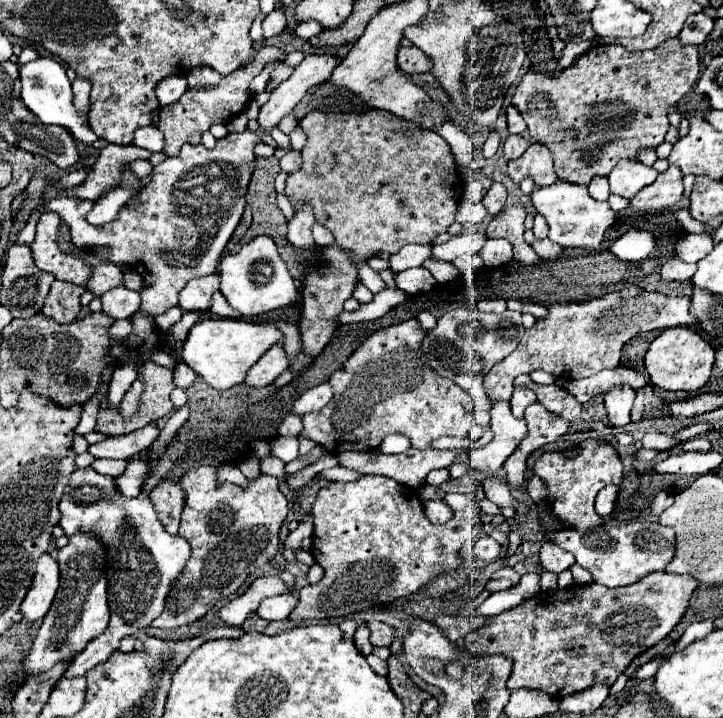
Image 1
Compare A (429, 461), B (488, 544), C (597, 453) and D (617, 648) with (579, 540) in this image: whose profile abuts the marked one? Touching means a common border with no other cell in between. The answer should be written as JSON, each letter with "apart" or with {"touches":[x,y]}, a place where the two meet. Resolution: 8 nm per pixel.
{"A":"apart","B":"apart","C":{"touches":[586,529]},"D":{"touches":[630,583]}}

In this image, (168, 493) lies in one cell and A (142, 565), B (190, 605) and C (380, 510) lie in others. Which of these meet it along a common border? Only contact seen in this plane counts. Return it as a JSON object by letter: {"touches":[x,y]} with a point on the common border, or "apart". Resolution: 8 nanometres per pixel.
{"A":{"touches":[158,519]},"B":{"touches":[182,507]},"C":"apart"}

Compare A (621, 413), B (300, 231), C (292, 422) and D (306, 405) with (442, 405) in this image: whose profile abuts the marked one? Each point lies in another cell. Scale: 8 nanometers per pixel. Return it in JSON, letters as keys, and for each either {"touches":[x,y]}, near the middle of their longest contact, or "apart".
{"A":"apart","B":"apart","C":{"touches":[302,426]},"D":{"touches":[327,402]}}

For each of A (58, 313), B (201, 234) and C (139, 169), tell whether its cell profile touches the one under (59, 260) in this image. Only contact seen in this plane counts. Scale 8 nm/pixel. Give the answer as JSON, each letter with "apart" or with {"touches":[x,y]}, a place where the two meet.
{"A":{"touches":[71,281]},"B":{"touches":[39,218]},"C":"apart"}

